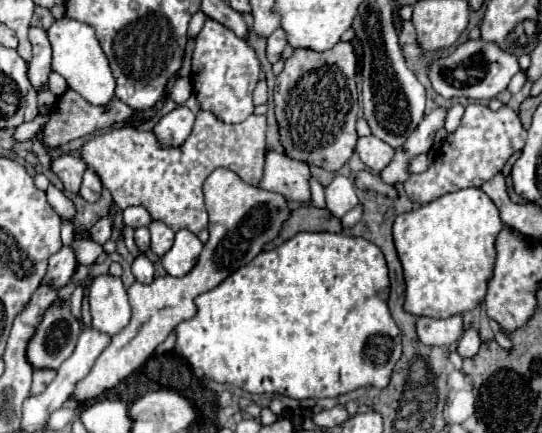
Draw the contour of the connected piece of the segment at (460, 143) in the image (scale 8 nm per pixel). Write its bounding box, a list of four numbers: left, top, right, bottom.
[404,104,526,204]

